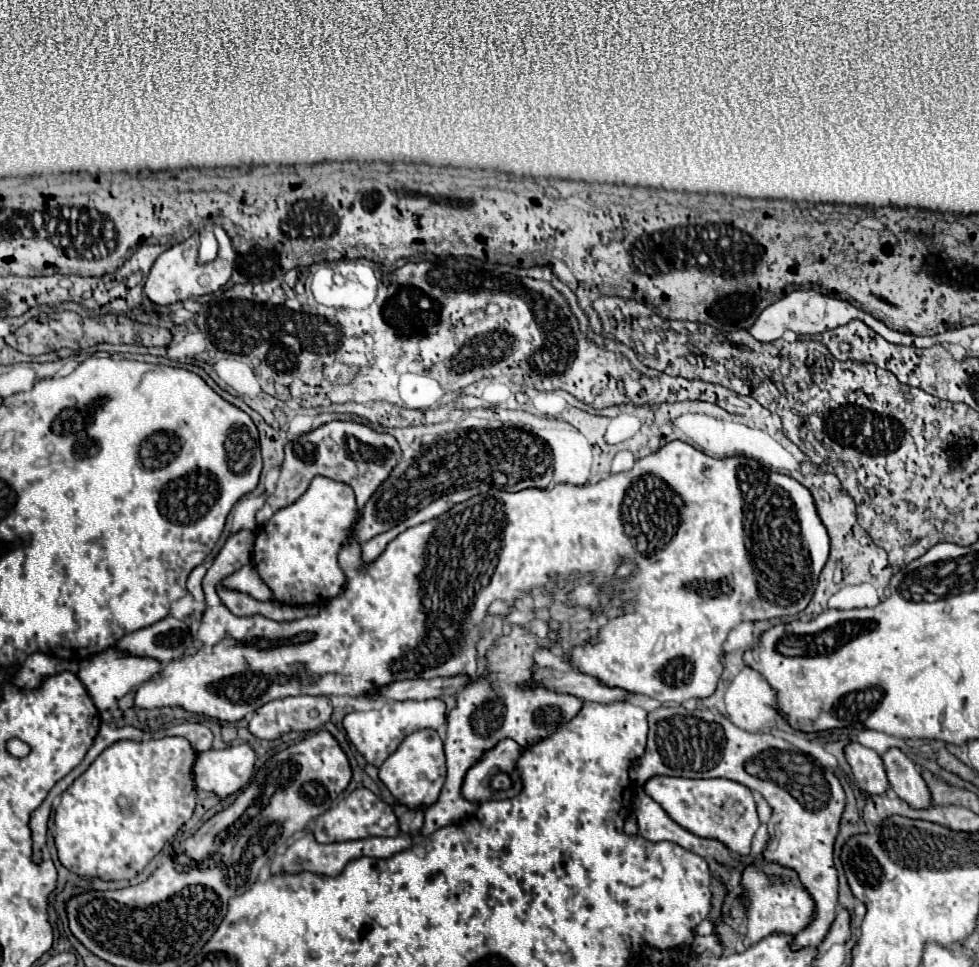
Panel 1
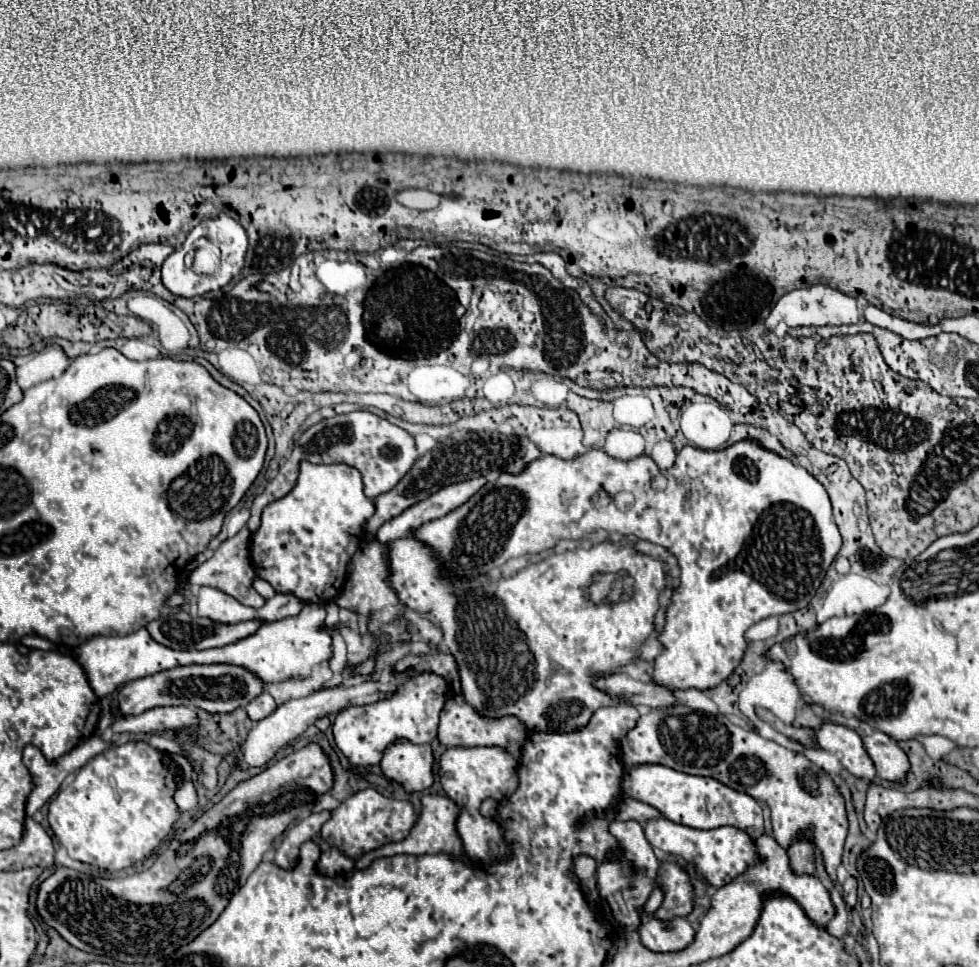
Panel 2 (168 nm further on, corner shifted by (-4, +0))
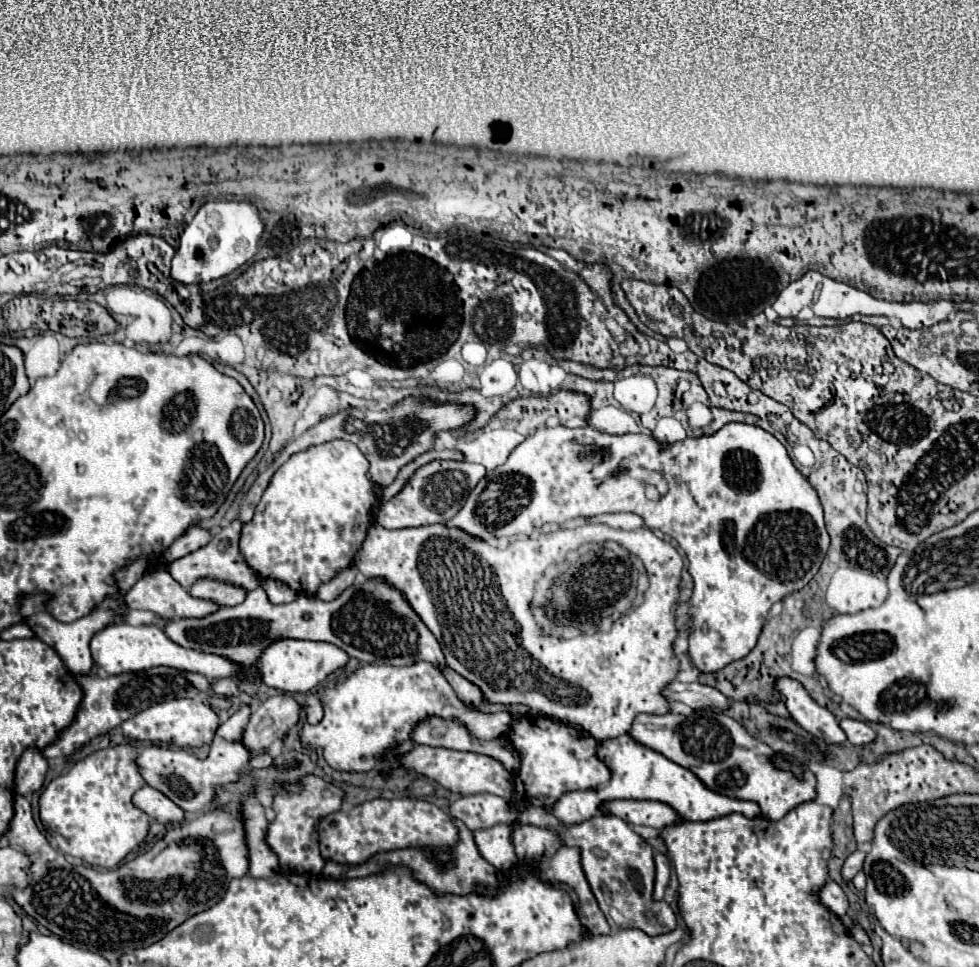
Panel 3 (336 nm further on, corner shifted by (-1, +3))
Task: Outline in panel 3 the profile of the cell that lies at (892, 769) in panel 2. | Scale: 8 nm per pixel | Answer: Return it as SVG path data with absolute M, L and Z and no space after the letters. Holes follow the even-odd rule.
M841 718L839 726L843 728L847 740L851 744L869 744L869 740L875 740L875 730L867 722L851 720L851 718Z

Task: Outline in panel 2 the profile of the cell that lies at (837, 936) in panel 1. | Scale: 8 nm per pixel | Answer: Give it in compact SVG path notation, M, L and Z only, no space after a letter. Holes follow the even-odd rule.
M848 877L844 883L842 883L842 895L844 895L844 901L846 901L846 907L852 911L856 907L856 879L854 877Z

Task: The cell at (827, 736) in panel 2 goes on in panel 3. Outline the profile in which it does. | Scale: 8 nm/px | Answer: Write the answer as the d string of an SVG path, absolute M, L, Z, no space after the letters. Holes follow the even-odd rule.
M781 676L775 678L775 690L783 696L785 708L789 710L791 718L805 728L813 738L825 740L829 744L843 742L847 736L839 728L837 718L823 706L819 706L803 688L801 682Z

